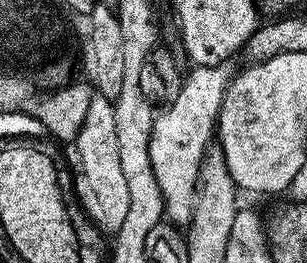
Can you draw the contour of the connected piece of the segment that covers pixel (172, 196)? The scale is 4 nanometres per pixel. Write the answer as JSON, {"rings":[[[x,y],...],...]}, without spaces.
{"rings":[[[225,59],[215,67],[191,70],[191,75],[183,78],[180,97],[163,106],[163,111],[159,110],[154,116],[150,137],[152,173],[160,185],[165,218],[175,225],[189,224],[193,217],[201,161],[208,144],[215,138],[218,110],[224,101],[226,86],[236,74],[234,65],[234,59]]]}

